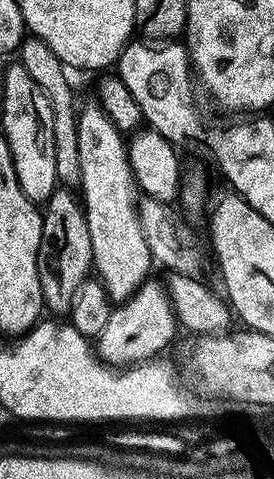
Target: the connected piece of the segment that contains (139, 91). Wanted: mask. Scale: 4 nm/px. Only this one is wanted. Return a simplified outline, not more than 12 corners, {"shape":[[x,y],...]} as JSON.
{"shape":[[179,42],[128,43],[117,75],[144,121],[197,139],[193,65]]}

